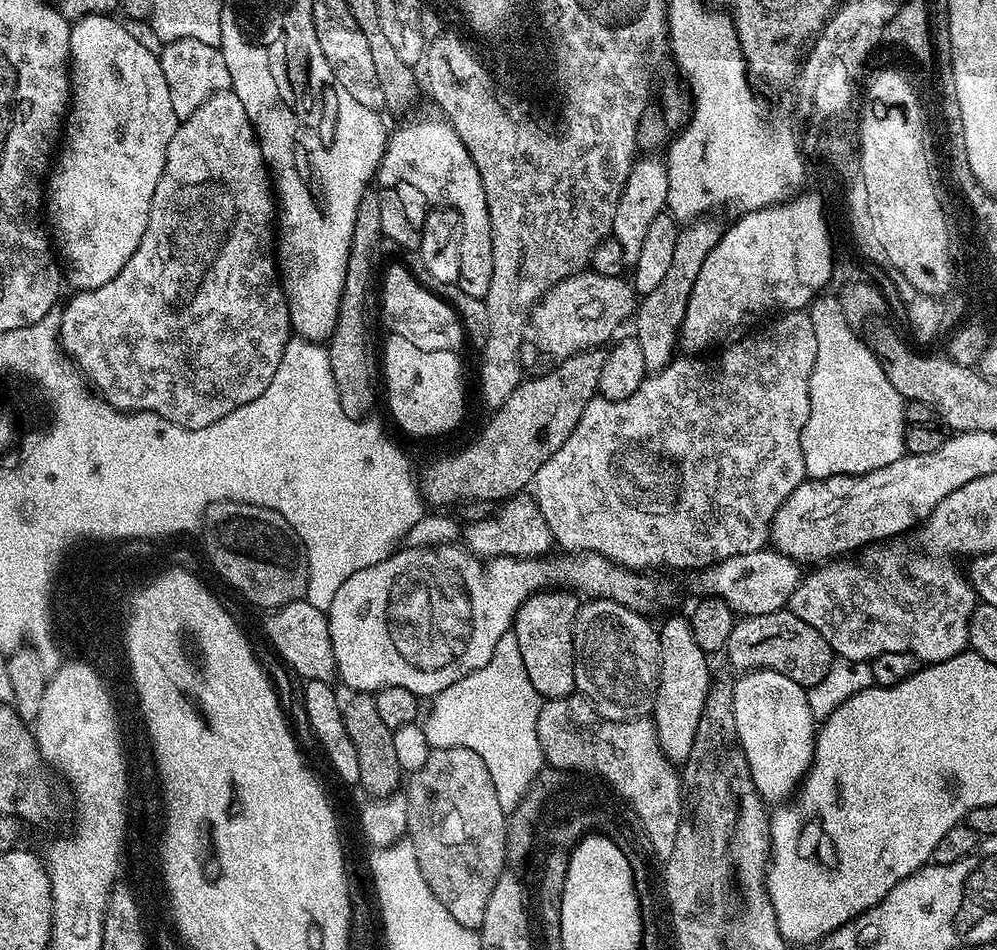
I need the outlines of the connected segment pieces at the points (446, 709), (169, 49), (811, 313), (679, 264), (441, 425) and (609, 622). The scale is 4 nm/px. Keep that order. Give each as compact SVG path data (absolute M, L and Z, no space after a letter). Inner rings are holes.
M510 630L502 634L486 666L471 676L462 677L460 683L434 697L432 713L422 725L431 749L455 748L459 744L474 750L486 770L490 770L498 806L502 806L505 814L511 814L531 784L538 780L540 767L546 764L536 729L541 703L542 697L530 686L530 678L526 678L526 666L522 666L522 654L518 654L518 638L515 631ZM520 720L524 720L521 728ZM456 732L460 740L456 740Z
M194 38L169 40L159 49L158 59L166 78L166 87L170 90L170 106L174 106L177 121L194 114L194 110L198 110L198 106L206 103L216 92L226 92L232 87L229 57L222 55L217 45L198 42Z
M821 294L817 296L807 309L810 322L814 322L814 334L818 341L818 358L814 358L814 370L810 374L810 418L806 418L806 426L802 430L802 458L804 459L805 473L814 480L825 480L831 476L861 476L870 470L878 470L882 466L890 466L890 462L898 462L906 452L904 446L904 406L906 401L904 397L898 394L898 390L894 390L890 378L886 378L875 352L865 341L864 344L860 341L860 336L856 333L859 331L849 323L842 310L839 295L828 295Z
M697 218L685 223L676 233L674 252L670 257L670 267L666 269L666 278L662 283L650 290L650 294L639 301L634 313L636 332L634 338L638 346L642 346L642 358L645 369L655 374L671 364L677 351L680 338L682 318L686 314L686 302L690 300L690 290L694 290L694 282L698 278L698 270L712 254L714 246L718 246L722 235L722 224L712 218Z
M389 335L388 341L382 344L382 384L388 387L388 408L392 411L392 416L396 419L396 424L404 432L409 432L412 436L444 436L447 432L452 432L460 424L460 419L464 416L464 368L460 365L460 356L454 352L446 350L418 350L414 342L406 342L406 338Z
M592 598L581 603L572 627L576 692L605 720L621 722L628 716L647 717L651 713L656 685L660 679L660 634L655 623L652 625L646 617L640 615L644 614L637 609L627 608L625 604Z

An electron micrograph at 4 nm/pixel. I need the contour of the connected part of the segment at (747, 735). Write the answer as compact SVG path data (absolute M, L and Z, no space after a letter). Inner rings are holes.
M759 669L745 672L732 685L734 694L734 722L736 737L744 751L744 760L748 763L748 772L752 775L751 787L765 802L784 802L800 787L804 773L812 764L812 752L816 749L817 721L813 719L807 691L798 682L790 682L786 674L774 670Z

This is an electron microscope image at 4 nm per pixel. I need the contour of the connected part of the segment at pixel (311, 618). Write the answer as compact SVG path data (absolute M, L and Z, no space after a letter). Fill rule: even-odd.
M307 598L282 605L271 613L264 624L264 632L272 648L304 680L328 680L335 673L332 643L328 633L328 618L321 609L310 606Z

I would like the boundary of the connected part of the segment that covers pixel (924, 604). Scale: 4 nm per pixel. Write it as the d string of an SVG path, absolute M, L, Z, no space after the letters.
M872 546L863 553L864 557L860 561L852 560L856 558L836 558L831 562L821 563L812 573L801 575L800 584L794 590L794 594L788 600L786 605L787 611L794 613L802 622L814 626L822 638L832 647L833 653L842 659L856 659L872 661L878 654L887 652L909 652L918 657L921 662L928 664L937 664L946 658L954 658L959 652L965 651L969 647L968 631L970 630L970 618L972 611L976 609L978 597L972 585L968 582L968 577L963 571L960 572L948 560L938 560L930 556L924 557L920 552L903 552L902 549L896 548L891 552L888 546Z

